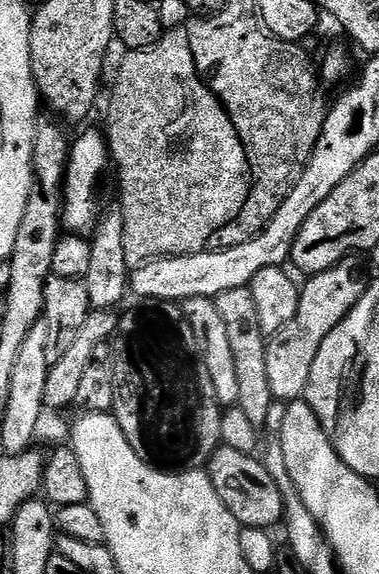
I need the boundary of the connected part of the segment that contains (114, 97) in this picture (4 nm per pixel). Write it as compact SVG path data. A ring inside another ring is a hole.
M185 26L180 28L168 28L162 33L162 37L152 46L143 48L131 48L125 53L122 65L118 68L118 77L114 80L114 89L110 92L110 105L106 108L106 128L104 135L110 146L113 167L118 167L118 184L122 187L122 224L120 231L124 238L124 258L127 264L137 266L147 260L155 260L161 256L187 256L197 252L207 251L212 241L217 237L219 230L232 222L236 214L240 214L244 202L250 193L250 163L248 154L240 142L240 134L236 134L236 126L232 118L222 109L222 103L218 95L210 88L204 79L203 73L196 66L192 58L192 42L188 42L188 30Z

